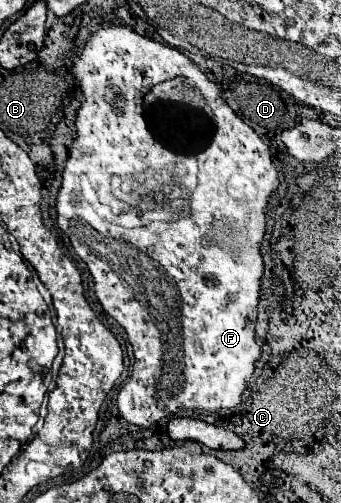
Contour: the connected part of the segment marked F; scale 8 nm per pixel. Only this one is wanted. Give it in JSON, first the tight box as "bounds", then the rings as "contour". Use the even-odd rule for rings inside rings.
{"bounds":[57,26,277,428],"contour":[[[103,26],[99,28],[79,58],[73,64],[73,76],[81,84],[83,90],[83,106],[77,112],[77,140],[69,152],[63,170],[63,184],[57,196],[57,220],[61,230],[69,236],[79,258],[89,266],[95,280],[95,294],[103,306],[103,310],[113,316],[127,332],[127,338],[133,346],[135,364],[131,380],[119,390],[117,406],[119,414],[141,428],[151,428],[165,416],[173,416],[177,410],[219,410],[219,408],[235,408],[241,404],[241,394],[253,374],[255,362],[261,356],[261,348],[255,342],[255,320],[257,320],[257,304],[263,276],[263,256],[259,252],[263,232],[265,232],[265,206],[269,196],[277,190],[277,170],[271,162],[269,148],[261,142],[261,138],[227,106],[221,98],[217,86],[179,50],[155,42],[151,38],[135,34],[127,26]],[[171,182],[181,182],[183,190],[191,192],[191,216],[181,218],[177,222],[153,220],[153,202],[163,202],[163,196],[171,194],[165,190]]]}

